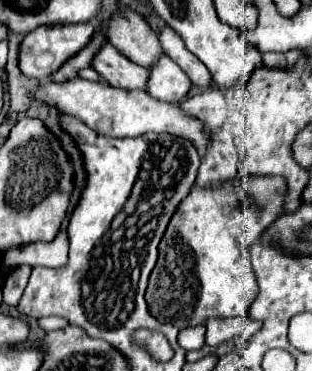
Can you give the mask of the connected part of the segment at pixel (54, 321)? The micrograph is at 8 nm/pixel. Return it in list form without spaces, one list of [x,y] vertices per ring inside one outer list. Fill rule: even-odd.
[[[47,316],[47,318],[41,318],[41,322],[39,322],[39,326],[43,328],[43,330],[47,330],[47,332],[51,332],[51,330],[57,330],[57,328],[65,328],[69,322],[65,320],[65,318],[59,318],[59,316]]]

